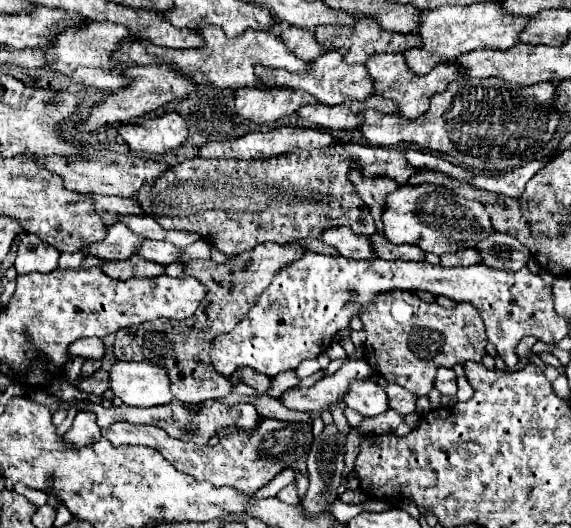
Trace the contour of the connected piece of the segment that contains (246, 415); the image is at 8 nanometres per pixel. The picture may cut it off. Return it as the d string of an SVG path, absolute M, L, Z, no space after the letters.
M172 400L170 404L164 404L164 406L152 406L152 408L132 408L132 406L126 406L126 404L104 408L102 404L78 402L78 410L96 414L96 422L98 422L100 428L108 428L110 424L114 424L118 420L126 420L130 424L154 424L154 426L162 428L164 432L168 432L168 436L174 436L178 440L186 438L186 440L192 440L194 444L200 444L200 446L206 446L208 440L212 436L216 436L220 430L230 430L230 428L250 430L252 426L256 426L256 420L258 420L258 412L252 404L228 406L228 404L222 404L222 402L216 402L216 400L202 402L198 406L198 410L194 410L188 404L178 402L178 400Z

